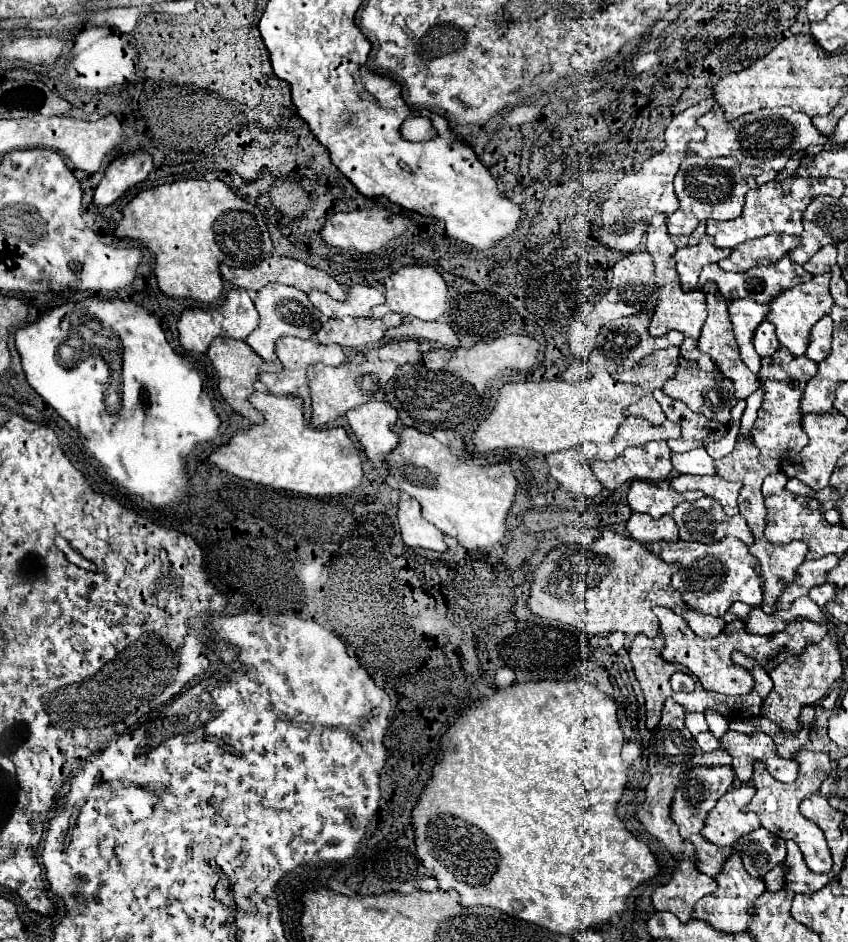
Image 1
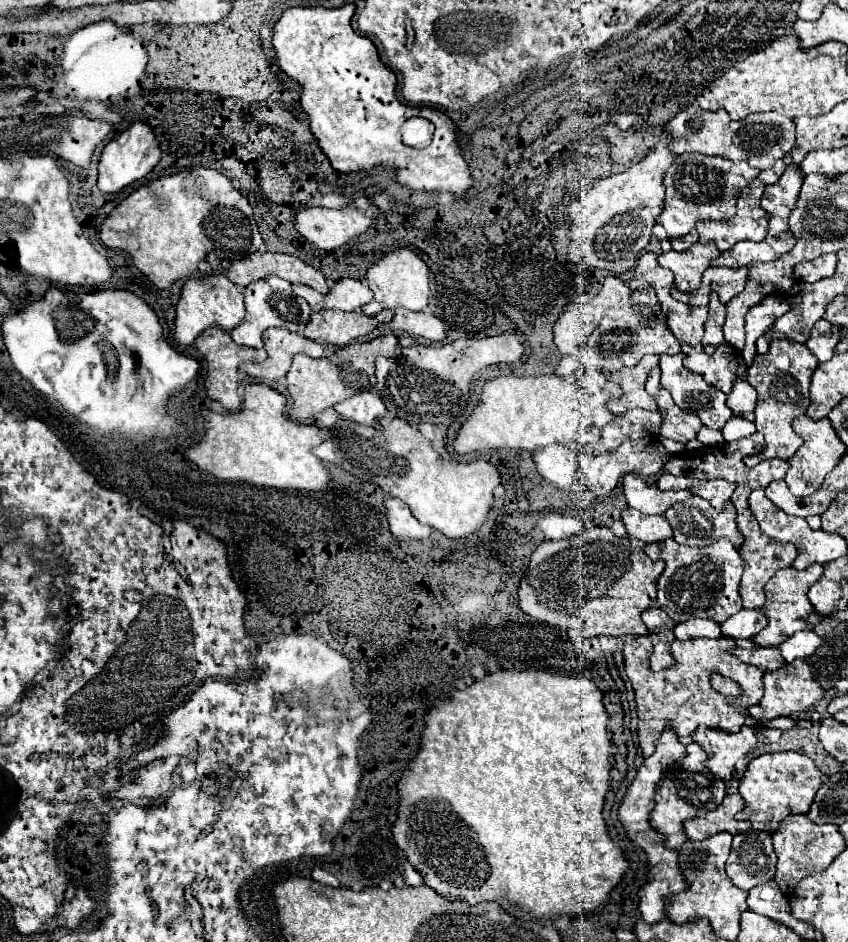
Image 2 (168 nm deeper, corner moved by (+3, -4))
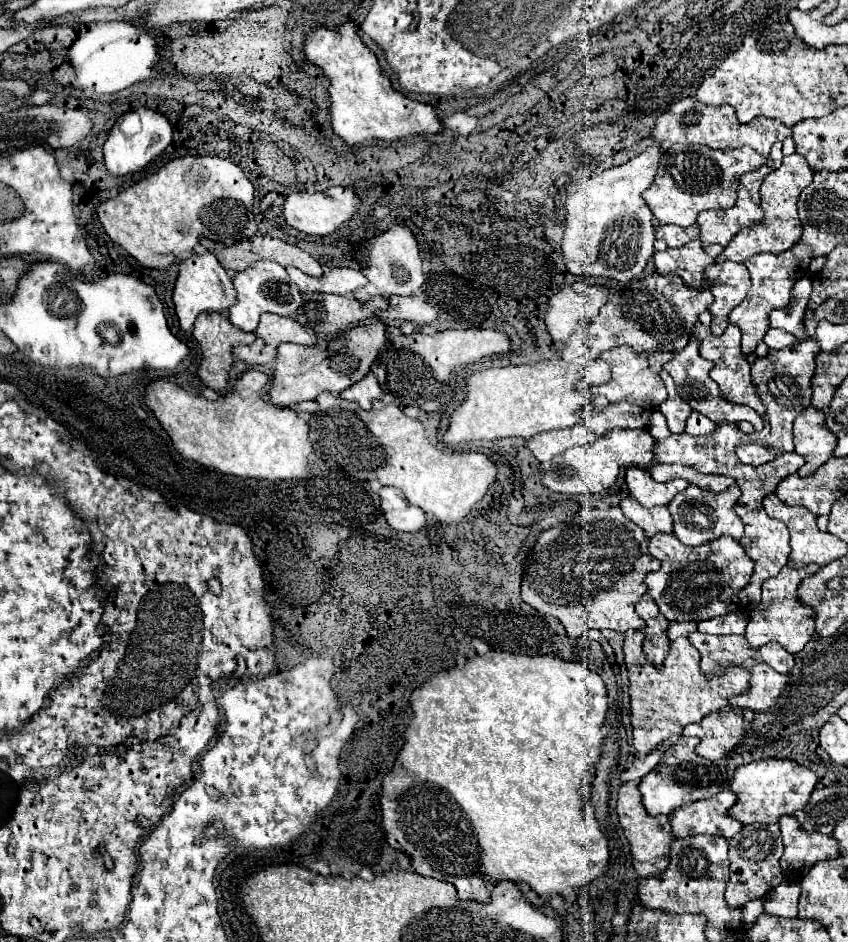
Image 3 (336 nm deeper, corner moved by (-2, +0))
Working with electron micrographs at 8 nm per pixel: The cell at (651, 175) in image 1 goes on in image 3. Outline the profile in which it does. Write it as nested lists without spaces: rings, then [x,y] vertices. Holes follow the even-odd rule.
[[[655,142],[627,164],[593,174],[575,188],[567,200],[567,224],[563,236],[563,256],[571,274],[605,276],[619,282],[641,276],[647,260],[655,254],[653,212],[641,194],[655,182],[661,156],[661,144]]]

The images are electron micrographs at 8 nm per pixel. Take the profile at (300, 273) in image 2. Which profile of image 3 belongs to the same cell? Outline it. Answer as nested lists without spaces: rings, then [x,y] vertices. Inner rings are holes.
[[[255,236],[251,240],[245,240],[243,244],[233,244],[233,246],[223,246],[207,238],[203,238],[201,244],[217,256],[217,260],[225,270],[233,270],[233,272],[243,272],[257,260],[271,260],[281,266],[295,266],[312,277],[320,277],[323,274],[322,266],[307,252],[269,236],[265,238]]]

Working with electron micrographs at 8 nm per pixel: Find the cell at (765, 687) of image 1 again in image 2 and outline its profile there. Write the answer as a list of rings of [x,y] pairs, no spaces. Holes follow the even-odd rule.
[[[626,636],[624,642],[624,670],[628,680],[632,682],[634,702],[638,712],[638,742],[644,758],[654,754],[654,744],[664,728],[672,728],[678,736],[690,736],[698,726],[706,724],[712,728],[738,732],[744,724],[750,722],[748,706],[756,704],[764,694],[762,672],[742,660],[738,660],[728,650],[734,650],[736,644],[732,638],[696,638],[690,642],[678,642],[670,648],[676,664],[670,670],[652,672],[648,666],[648,658],[652,652],[652,642],[648,636]],[[720,672],[730,680],[736,680],[742,688],[742,696],[718,696],[710,688],[710,676]]]

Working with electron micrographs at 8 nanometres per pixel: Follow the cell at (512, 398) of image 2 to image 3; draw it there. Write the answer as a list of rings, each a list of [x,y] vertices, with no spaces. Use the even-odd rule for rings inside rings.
[[[537,362],[533,366],[479,370],[467,378],[467,400],[453,412],[443,440],[447,444],[497,440],[507,436],[529,440],[539,432],[571,428],[587,404],[587,396],[579,388],[579,376],[583,376],[583,370],[575,362]]]

